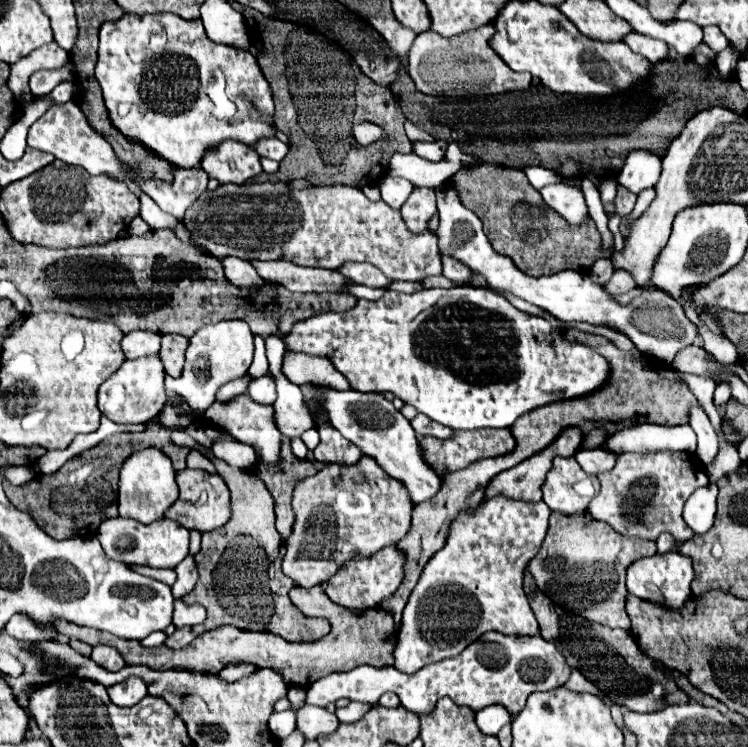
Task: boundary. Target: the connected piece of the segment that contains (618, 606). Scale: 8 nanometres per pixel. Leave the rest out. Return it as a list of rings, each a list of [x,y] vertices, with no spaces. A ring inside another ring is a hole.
[[[552,512],[550,516],[550,528],[546,532],[546,538],[540,546],[540,552],[530,560],[528,570],[536,578],[538,588],[558,606],[562,606],[568,612],[580,614],[590,622],[606,624],[610,628],[630,628],[628,614],[624,610],[624,600],[626,600],[626,568],[642,558],[642,556],[652,556],[656,554],[656,544],[652,540],[636,540],[630,536],[620,536],[614,532],[610,524],[604,524],[600,520],[594,520],[590,524],[584,524],[582,520],[592,520],[586,518],[588,514],[574,514],[574,516],[564,516],[560,512]]]

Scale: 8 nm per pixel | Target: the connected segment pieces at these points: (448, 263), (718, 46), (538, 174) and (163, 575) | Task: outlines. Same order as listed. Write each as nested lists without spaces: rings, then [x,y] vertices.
[[[442,256],[442,266],[444,266],[444,276],[450,278],[452,282],[464,282],[472,276],[468,266],[464,266],[460,260],[450,256]]]
[[[706,26],[706,28],[704,28],[704,44],[708,44],[716,54],[720,54],[720,52],[728,46],[728,40],[726,40],[726,36],[720,32],[720,28],[716,28],[716,26]]]
[[[528,166],[528,168],[522,168],[522,172],[526,172],[530,184],[534,188],[542,188],[546,184],[554,184],[558,182],[558,174],[554,170],[548,170],[548,168],[536,168],[536,166]]]
[[[132,566],[132,570],[136,570],[138,574],[144,574],[144,576],[150,576],[154,580],[160,580],[168,586],[172,586],[176,582],[176,572],[172,568],[148,568],[148,566]]]

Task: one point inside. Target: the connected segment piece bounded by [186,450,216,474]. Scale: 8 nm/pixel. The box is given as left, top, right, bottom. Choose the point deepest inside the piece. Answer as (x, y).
(195, 460)

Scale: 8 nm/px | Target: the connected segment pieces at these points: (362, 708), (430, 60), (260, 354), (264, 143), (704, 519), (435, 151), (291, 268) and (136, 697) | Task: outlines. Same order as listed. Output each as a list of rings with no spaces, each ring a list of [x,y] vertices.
[[[350,702],[346,708],[338,708],[336,710],[336,716],[338,716],[340,722],[354,722],[354,720],[360,720],[368,710],[370,710],[368,704]]]
[[[490,24],[468,30],[460,36],[452,36],[450,40],[438,36],[432,30],[418,34],[408,54],[408,74],[414,80],[416,88],[422,94],[432,96],[488,96],[526,90],[532,76],[528,72],[514,72],[512,68],[508,68],[508,64],[504,64],[504,60],[500,60],[500,56],[496,56],[496,52],[488,44],[492,34],[494,28]]]
[[[258,336],[256,338],[256,352],[254,352],[254,362],[248,370],[250,376],[260,378],[264,374],[268,374],[268,360],[266,360],[266,348],[264,348],[264,340]]]
[[[276,136],[274,138],[264,138],[264,140],[258,140],[254,144],[254,150],[260,154],[260,156],[266,156],[266,158],[272,158],[276,162],[280,162],[286,152],[288,152],[288,144],[284,144],[282,140],[278,140]]]
[[[708,484],[708,486],[698,488],[686,500],[684,520],[696,534],[704,534],[712,528],[714,514],[716,514],[716,494],[718,494],[718,486]]]
[[[436,140],[436,142],[412,142],[412,152],[424,160],[430,162],[440,162],[446,154],[446,142]]]
[[[254,260],[252,266],[266,282],[280,284],[290,292],[316,292],[316,294],[344,292],[344,288],[350,284],[350,280],[336,270],[304,268],[284,260],[276,260],[276,262]]]
[[[128,678],[116,686],[110,686],[108,694],[116,706],[128,708],[128,706],[138,704],[148,692],[146,692],[146,684],[140,678]]]

